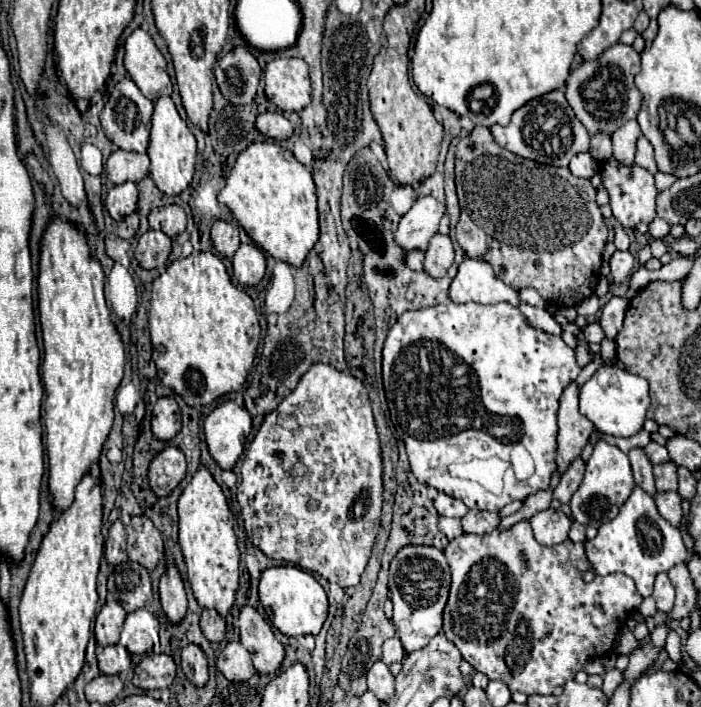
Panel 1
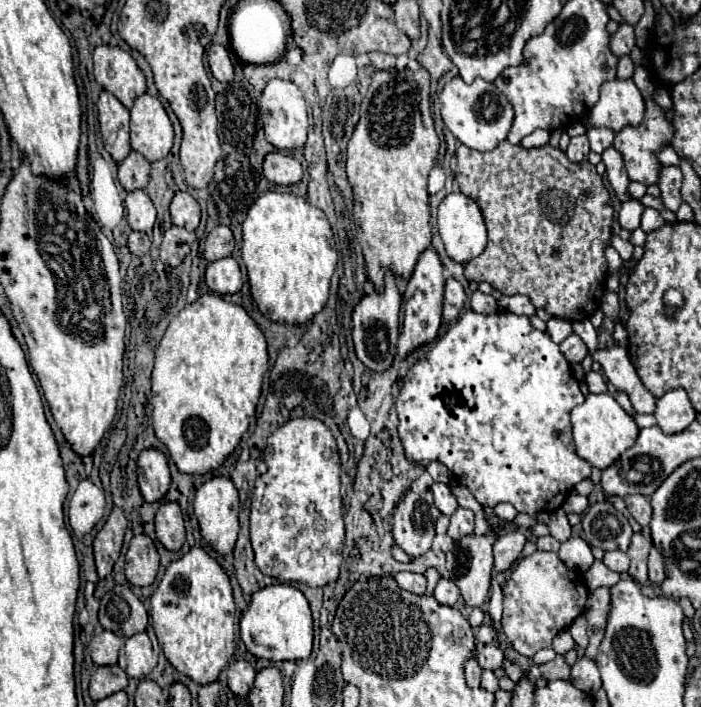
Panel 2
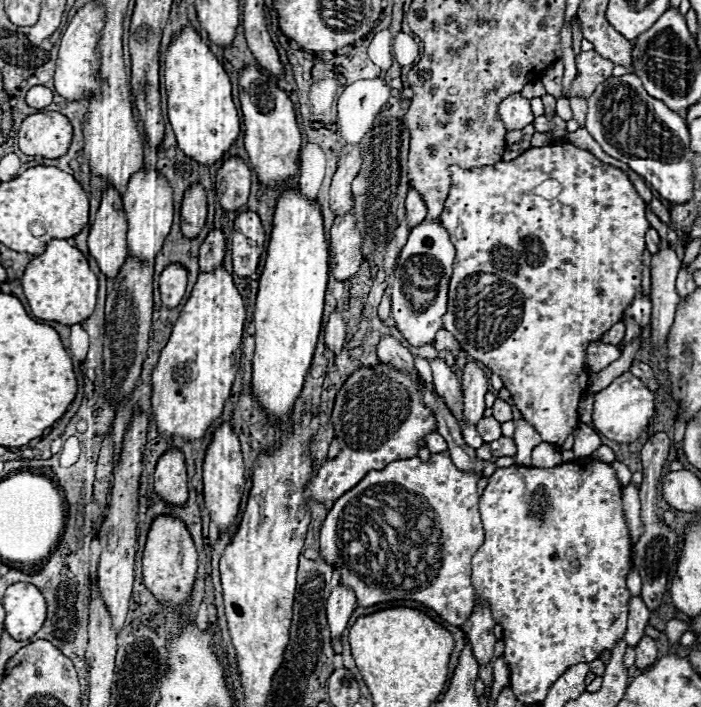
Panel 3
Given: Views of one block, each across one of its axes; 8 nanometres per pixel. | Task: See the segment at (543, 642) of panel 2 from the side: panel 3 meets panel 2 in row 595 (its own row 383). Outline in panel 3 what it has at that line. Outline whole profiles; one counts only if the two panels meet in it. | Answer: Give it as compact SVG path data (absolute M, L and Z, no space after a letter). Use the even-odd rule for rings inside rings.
M550 144L544 148L530 148L512 162L496 162L492 166L482 166L482 168L470 168L464 170L460 166L452 166L452 188L444 204L444 212L440 214L442 226L450 232L450 240L456 246L456 260L454 260L454 274L450 280L450 290L448 290L448 312L444 314L444 328L454 334L458 340L460 348L466 350L474 360L480 360L484 366L488 366L494 374L498 374L504 382L504 388L510 390L512 400L516 408L522 412L522 418L530 422L538 430L544 442L562 446L564 440L570 436L570 432L578 426L578 402L580 396L584 394L588 382L586 380L586 368L584 368L584 358L586 358L586 348L600 340L602 334L614 326L616 322L622 320L624 308L632 302L634 294L640 288L640 256L644 252L644 234L648 230L648 220L644 218L644 200L638 196L634 190L632 182L628 176L610 164L600 162L592 152L576 148L574 144ZM544 180L556 180L562 186L562 192L546 200L542 196L530 194L532 188L542 184Z

